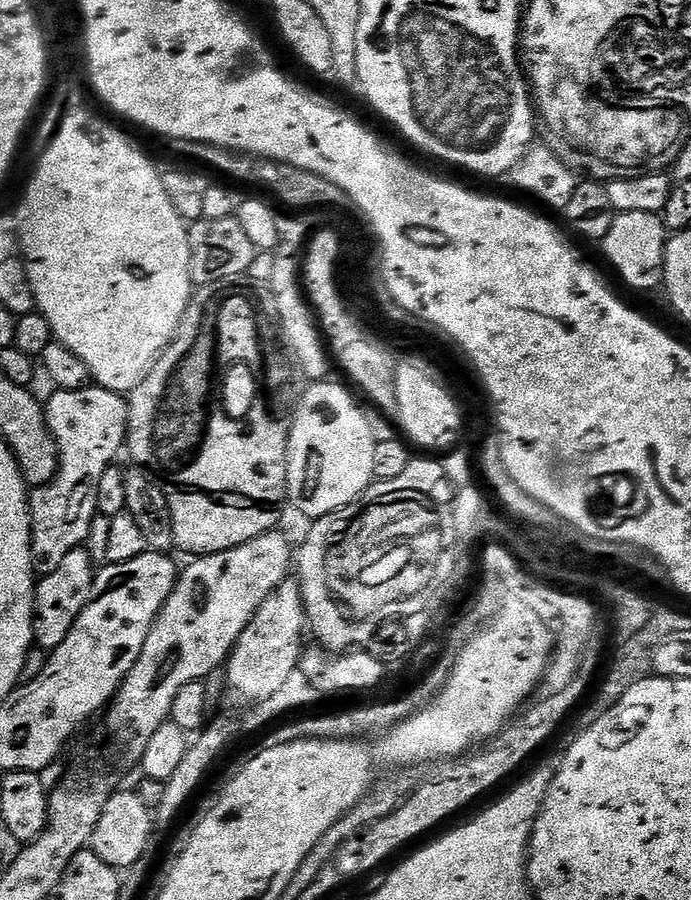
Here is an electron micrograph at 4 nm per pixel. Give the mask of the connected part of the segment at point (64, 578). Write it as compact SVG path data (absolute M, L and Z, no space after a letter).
M81 546L70 550L70 554L66 554L66 558L58 565L58 570L37 583L36 617L32 621L32 634L41 649L51 650L66 642L66 634L70 634L78 614L82 614L94 595L96 572L92 568L92 556L86 549Z

